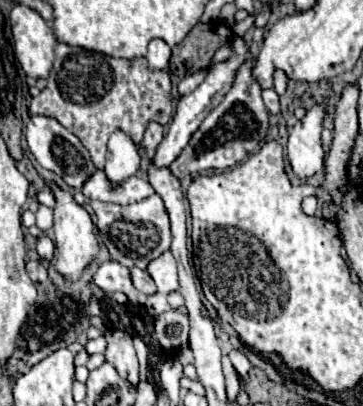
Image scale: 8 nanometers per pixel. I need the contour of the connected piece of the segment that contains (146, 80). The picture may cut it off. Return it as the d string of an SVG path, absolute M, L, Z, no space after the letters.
M66 43L56 45L56 61L48 77L48 85L30 103L30 113L48 115L74 133L90 151L96 169L104 169L106 141L110 133L122 129L136 143L142 141L146 125L156 121L166 125L172 119L170 75L166 71L150 71L142 59L114 59Z

